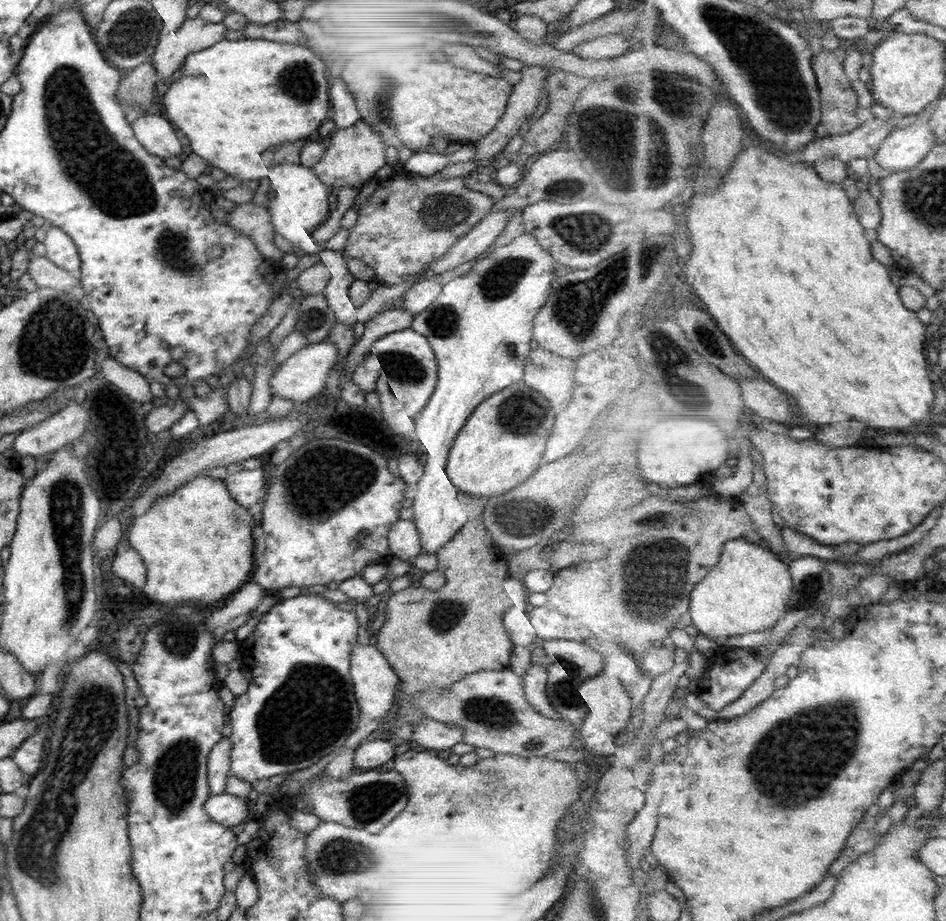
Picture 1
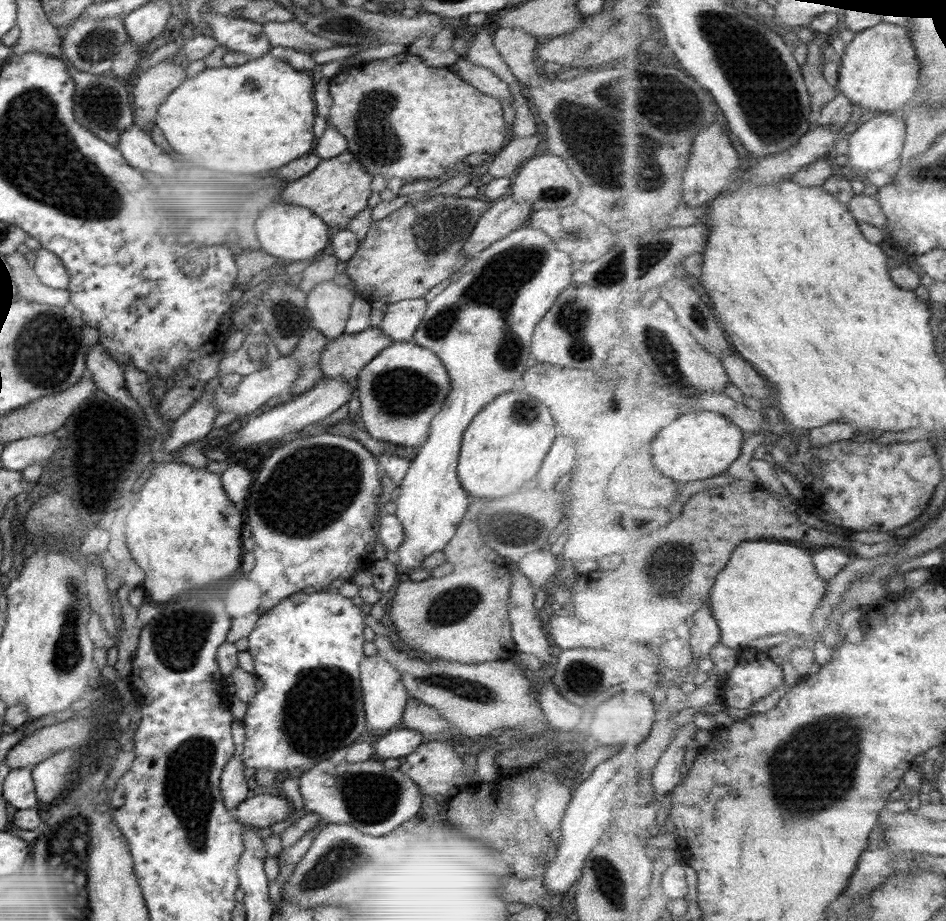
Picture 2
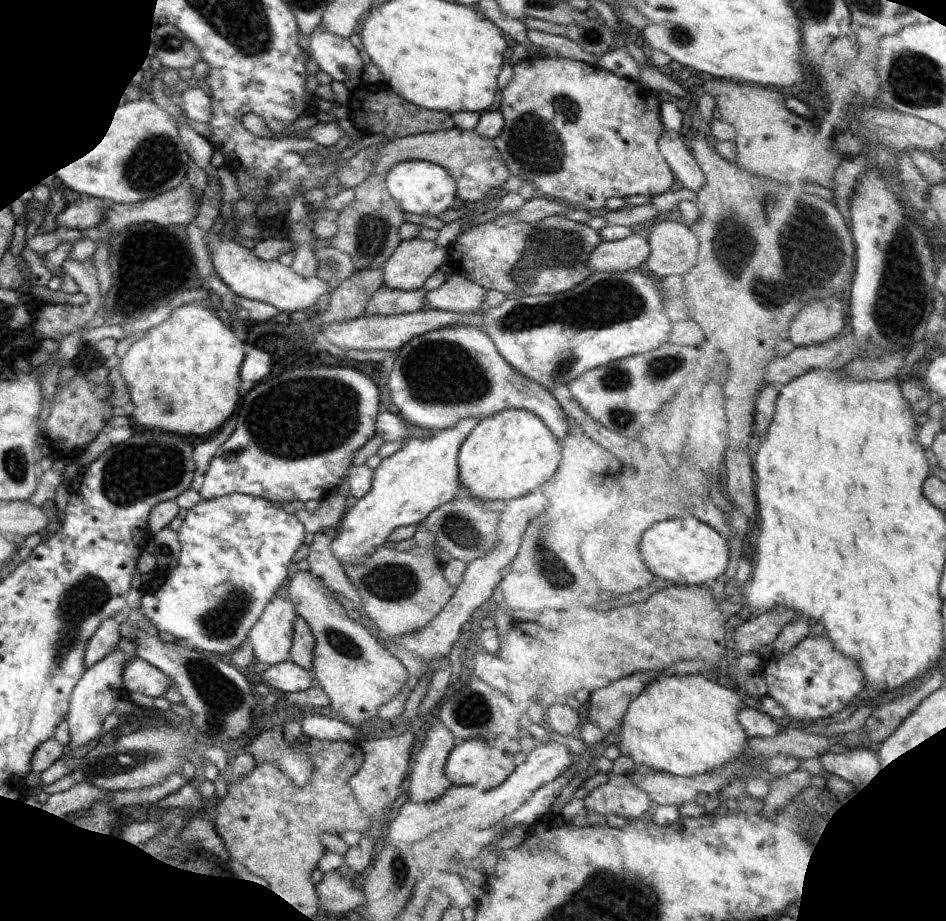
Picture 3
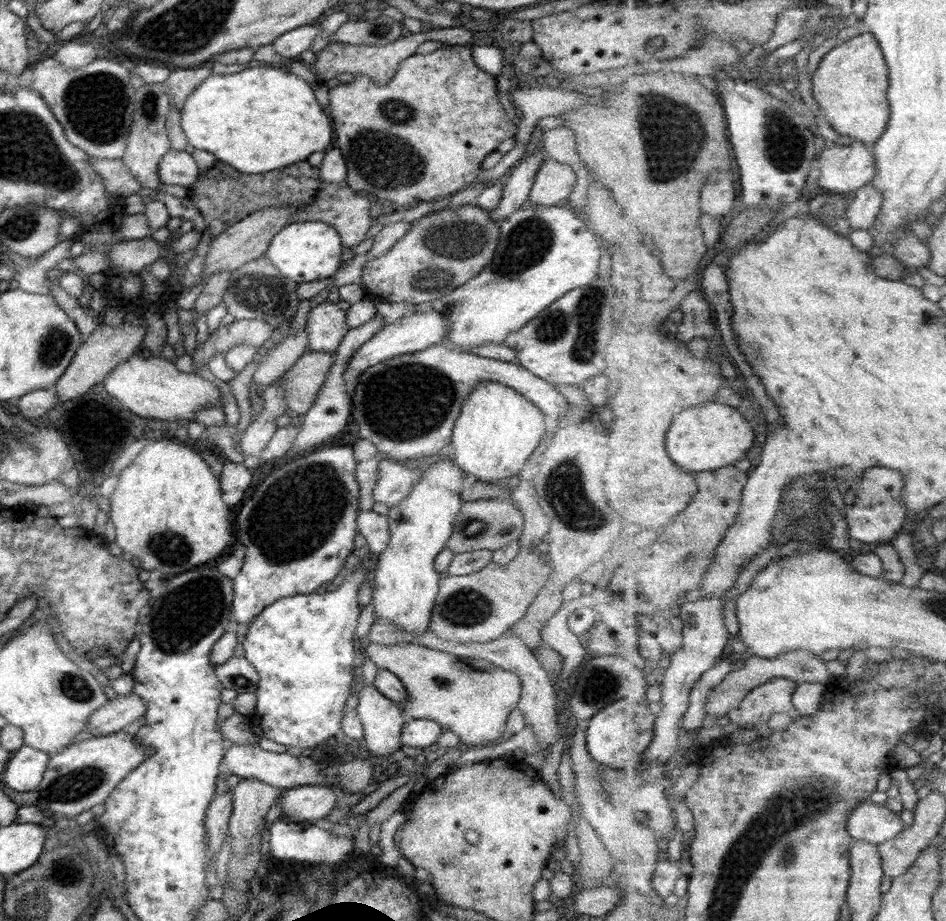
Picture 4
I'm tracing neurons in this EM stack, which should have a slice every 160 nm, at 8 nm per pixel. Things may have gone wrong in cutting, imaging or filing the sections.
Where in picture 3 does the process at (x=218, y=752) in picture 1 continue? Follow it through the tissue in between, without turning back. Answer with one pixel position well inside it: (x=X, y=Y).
(x=102, y=642)

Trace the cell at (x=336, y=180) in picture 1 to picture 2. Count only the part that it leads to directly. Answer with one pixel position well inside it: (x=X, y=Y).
(x=339, y=188)

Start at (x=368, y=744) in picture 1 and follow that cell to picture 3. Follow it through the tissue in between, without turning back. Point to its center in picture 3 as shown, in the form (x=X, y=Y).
(x=287, y=677)

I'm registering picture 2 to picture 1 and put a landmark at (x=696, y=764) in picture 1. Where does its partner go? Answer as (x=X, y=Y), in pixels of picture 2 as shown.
(x=721, y=761)

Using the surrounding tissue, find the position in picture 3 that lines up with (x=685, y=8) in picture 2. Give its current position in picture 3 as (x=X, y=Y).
(x=872, y=159)

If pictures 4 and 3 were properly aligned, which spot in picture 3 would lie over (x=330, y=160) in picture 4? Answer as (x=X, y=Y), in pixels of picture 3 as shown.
(x=487, y=128)

